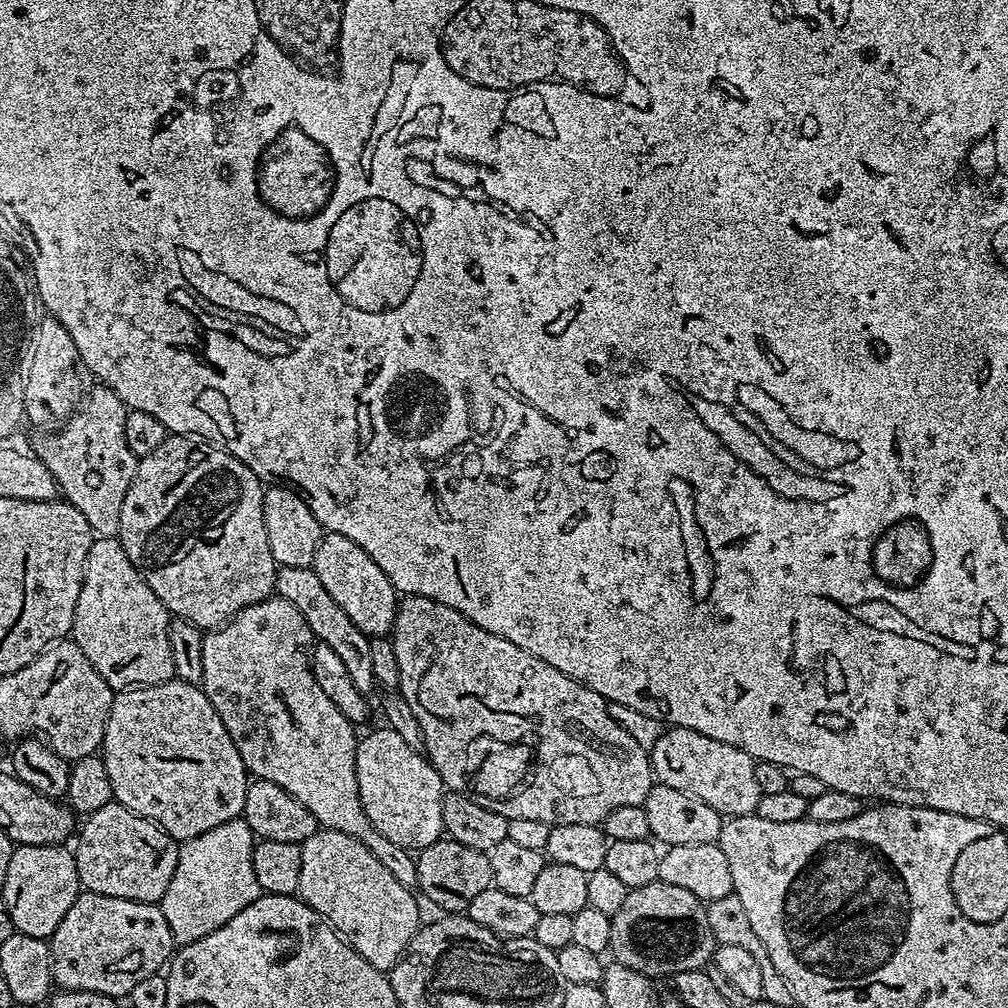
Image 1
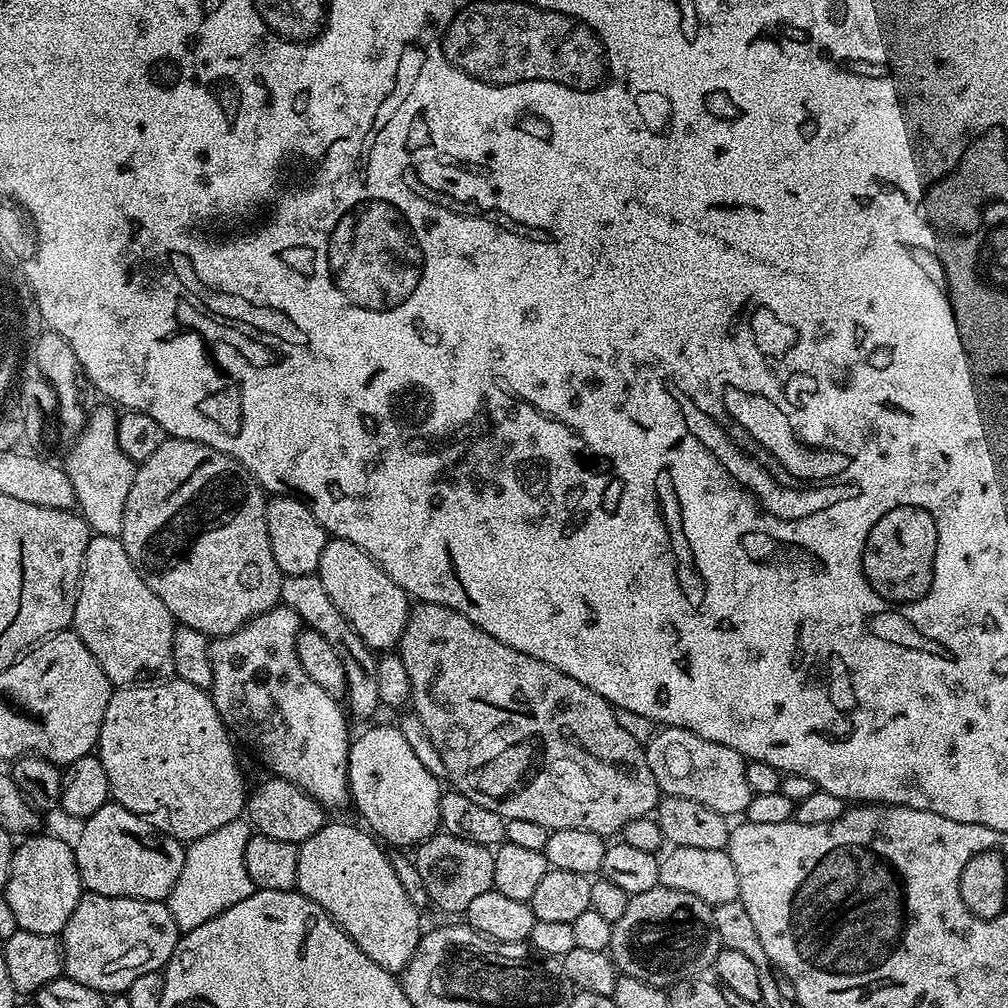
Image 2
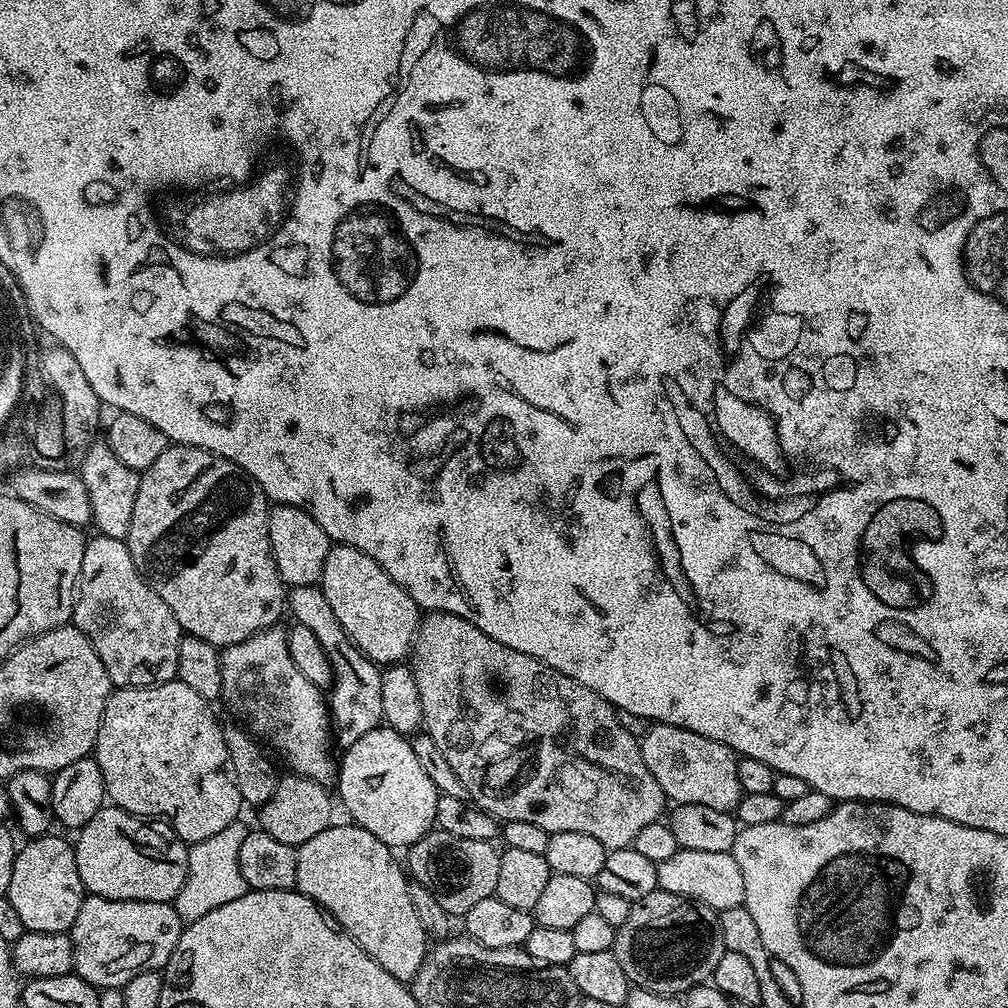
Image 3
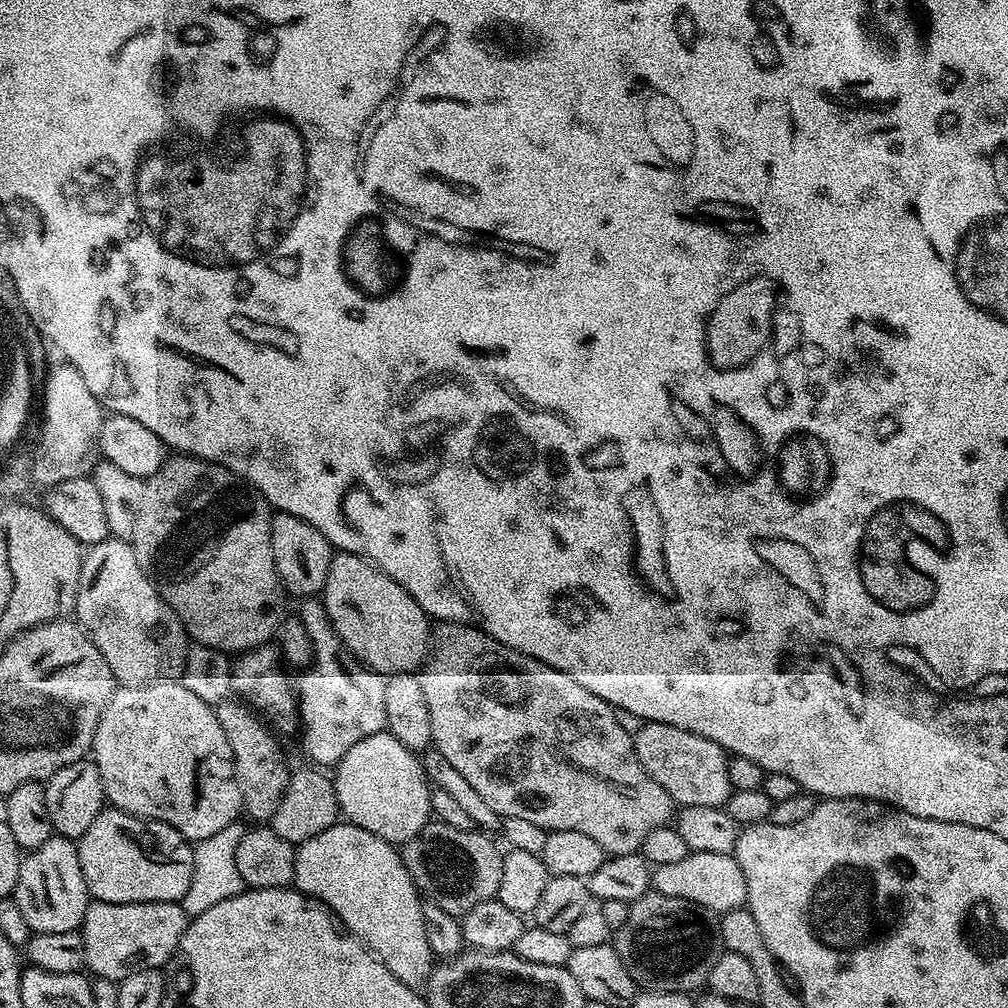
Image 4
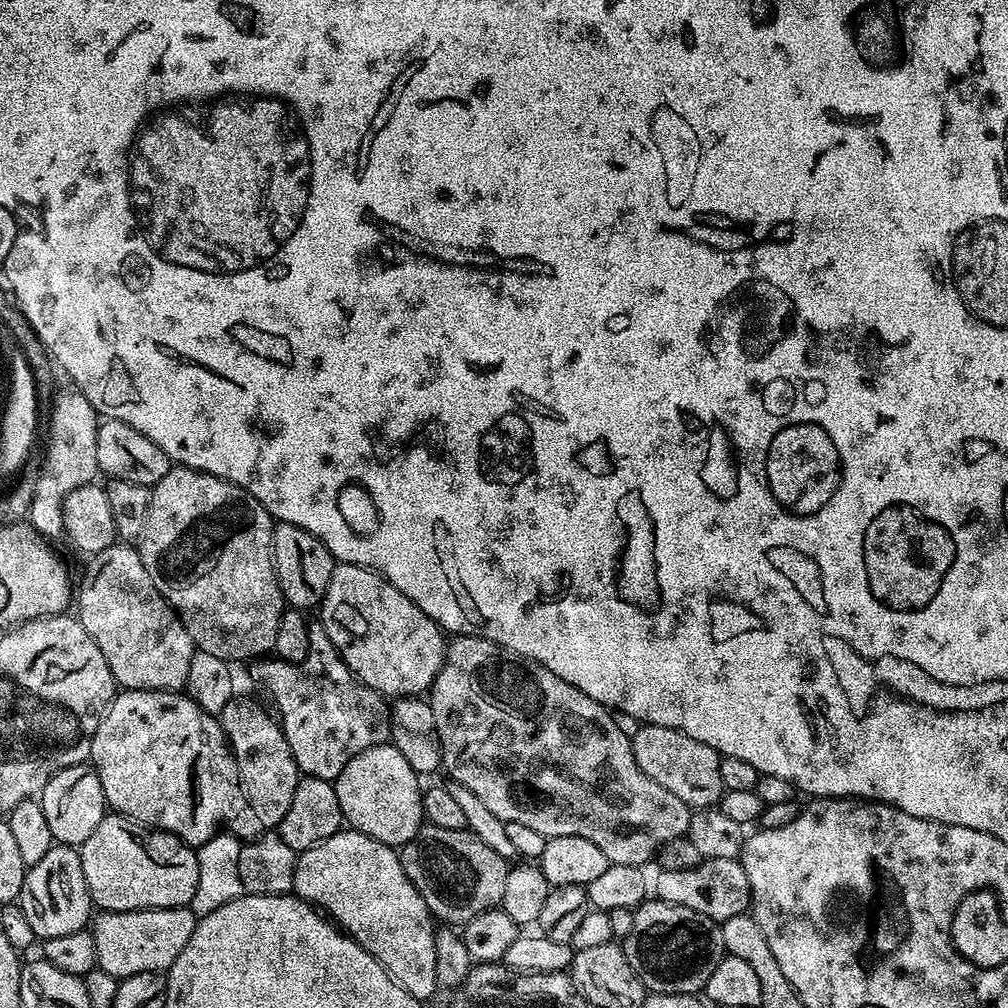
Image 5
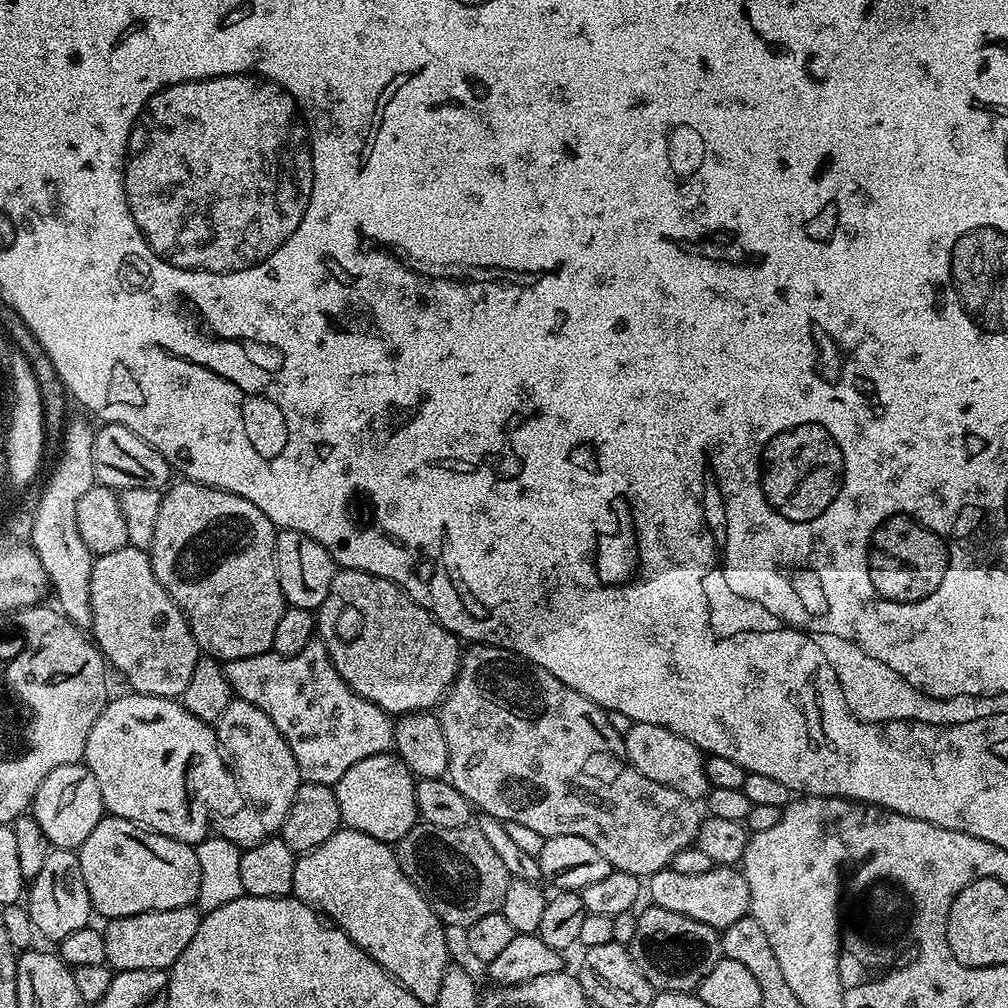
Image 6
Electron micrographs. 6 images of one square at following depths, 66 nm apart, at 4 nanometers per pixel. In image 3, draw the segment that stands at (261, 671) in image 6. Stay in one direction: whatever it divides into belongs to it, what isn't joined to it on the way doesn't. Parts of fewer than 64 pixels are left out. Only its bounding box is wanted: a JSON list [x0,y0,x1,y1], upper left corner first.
[286,584,384,749]

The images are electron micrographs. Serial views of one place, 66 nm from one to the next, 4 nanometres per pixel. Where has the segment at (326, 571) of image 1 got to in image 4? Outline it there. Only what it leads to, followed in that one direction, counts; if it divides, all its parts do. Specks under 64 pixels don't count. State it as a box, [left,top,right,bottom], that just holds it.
[322,551,430,678]

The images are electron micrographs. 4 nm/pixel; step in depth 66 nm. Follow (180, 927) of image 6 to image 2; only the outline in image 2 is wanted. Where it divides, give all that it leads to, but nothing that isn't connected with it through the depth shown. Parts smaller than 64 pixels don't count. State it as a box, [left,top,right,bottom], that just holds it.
[62,891,181,994]

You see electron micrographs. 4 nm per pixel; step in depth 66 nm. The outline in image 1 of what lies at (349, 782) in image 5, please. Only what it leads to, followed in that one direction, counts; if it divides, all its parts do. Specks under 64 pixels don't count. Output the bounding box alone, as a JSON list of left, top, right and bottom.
[356,726,446,850]

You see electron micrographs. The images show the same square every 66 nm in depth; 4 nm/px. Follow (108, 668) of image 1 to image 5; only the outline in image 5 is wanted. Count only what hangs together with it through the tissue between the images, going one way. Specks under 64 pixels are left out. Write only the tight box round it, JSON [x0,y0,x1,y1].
[78,542,194,692]

